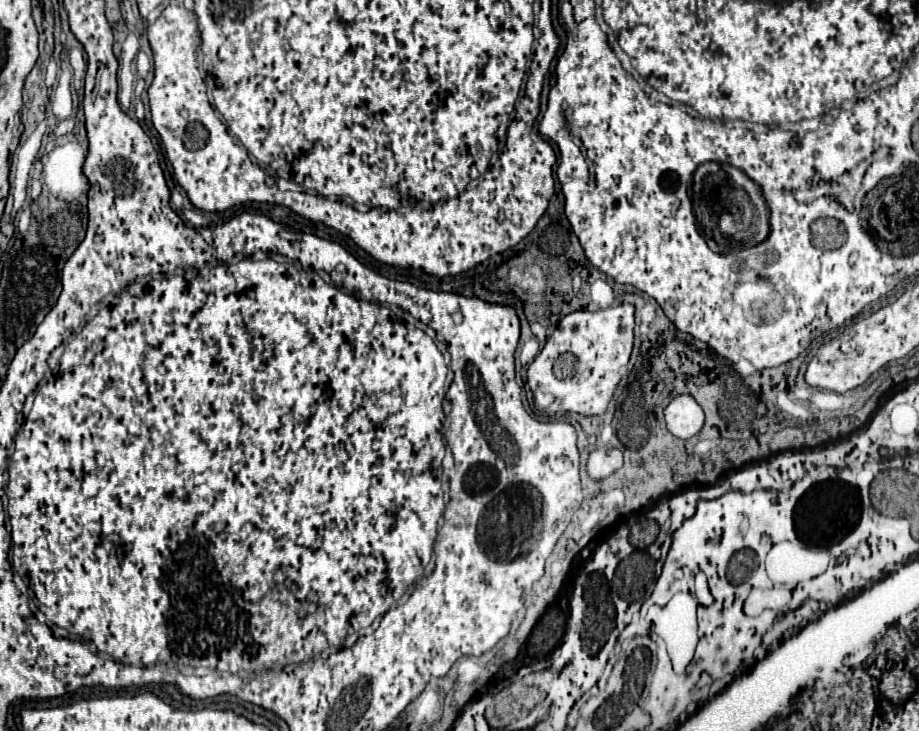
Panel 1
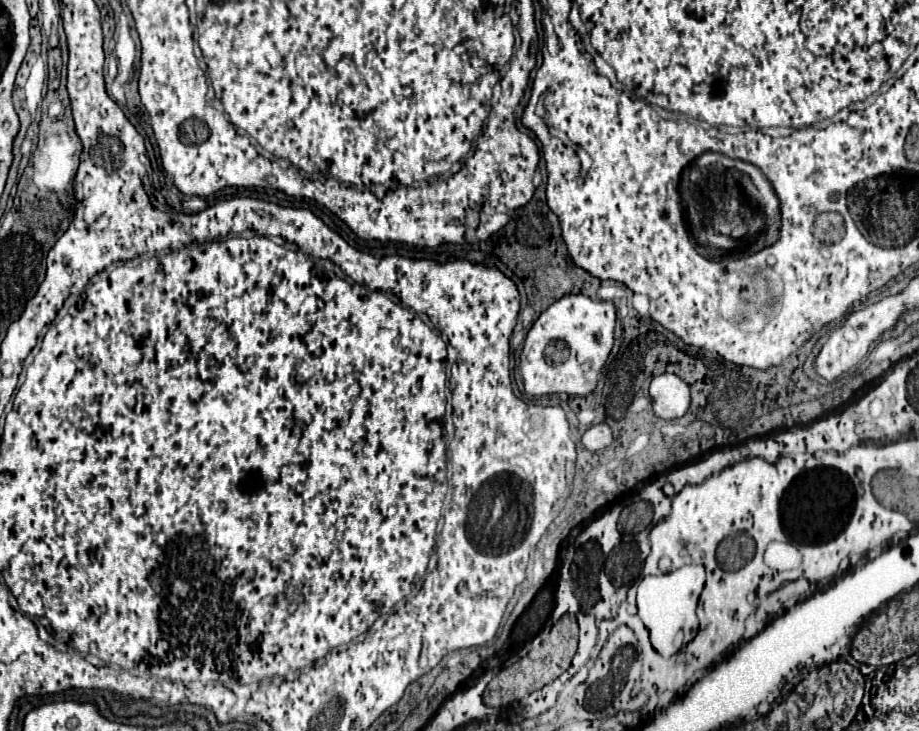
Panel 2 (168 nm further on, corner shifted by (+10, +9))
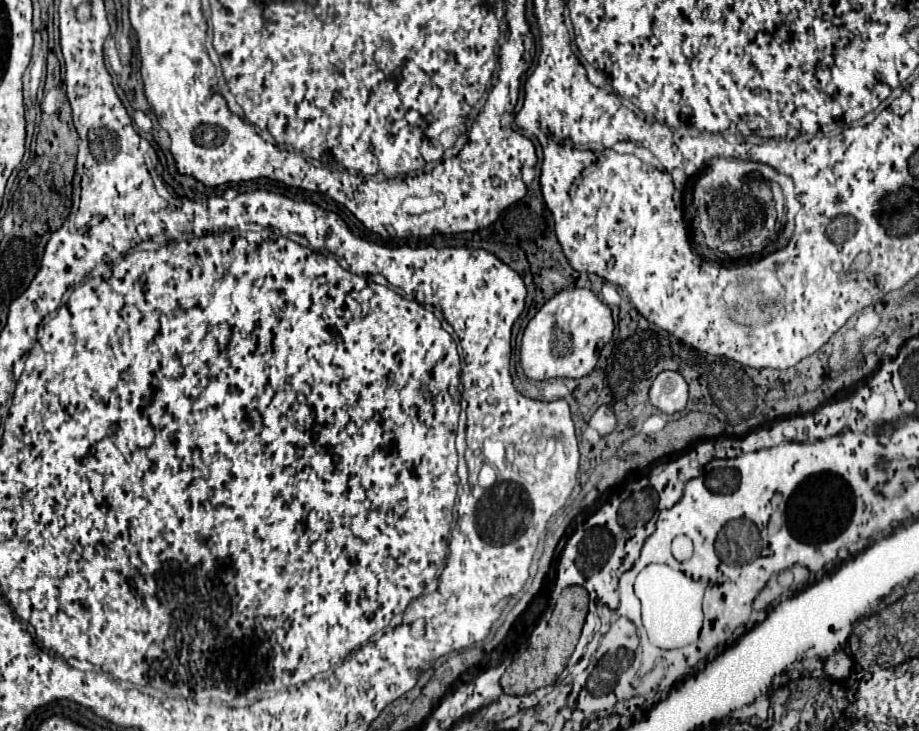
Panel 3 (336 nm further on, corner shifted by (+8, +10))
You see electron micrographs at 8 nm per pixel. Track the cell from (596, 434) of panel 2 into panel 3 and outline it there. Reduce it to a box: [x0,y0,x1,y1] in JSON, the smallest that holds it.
[589,406,615,436]

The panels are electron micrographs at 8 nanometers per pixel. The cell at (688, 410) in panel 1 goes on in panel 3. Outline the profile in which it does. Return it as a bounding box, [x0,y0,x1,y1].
[649,370,687,414]

